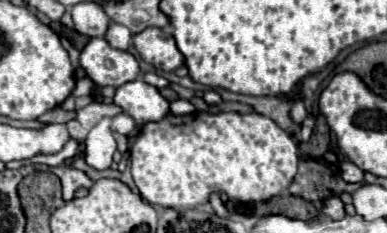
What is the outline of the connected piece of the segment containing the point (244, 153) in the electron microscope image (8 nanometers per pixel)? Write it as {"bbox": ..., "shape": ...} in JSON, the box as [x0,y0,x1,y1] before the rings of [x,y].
{"bbox":[130,112,298,208],"shape":[[[194,112],[146,122],[130,148],[130,170],[142,198],[164,208],[200,206],[214,192],[256,204],[280,196],[294,182],[298,158],[296,142],[266,116]]]}

